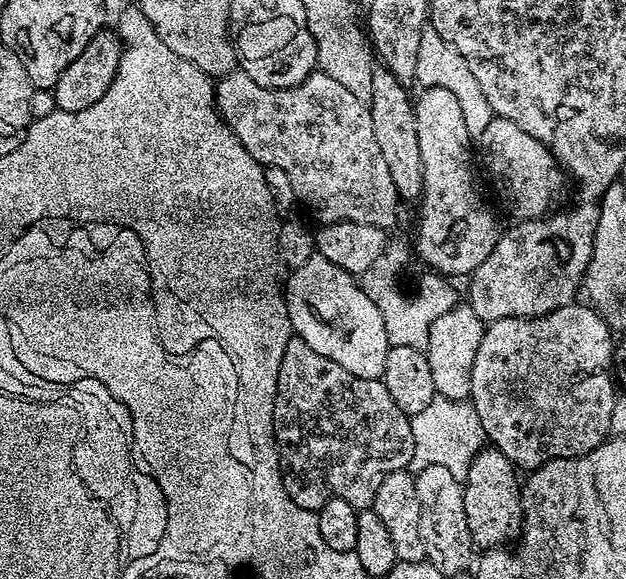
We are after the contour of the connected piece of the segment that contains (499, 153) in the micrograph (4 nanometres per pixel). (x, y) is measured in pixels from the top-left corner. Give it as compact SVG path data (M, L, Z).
M492 115L489 126L477 132L477 152L483 155L487 176L495 187L503 204L515 215L516 221L538 220L548 215L556 207L559 195L563 192L565 173L555 155L533 134L525 134L521 126L509 122L509 118Z

